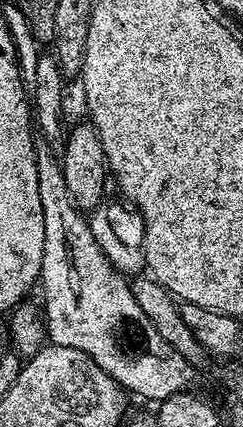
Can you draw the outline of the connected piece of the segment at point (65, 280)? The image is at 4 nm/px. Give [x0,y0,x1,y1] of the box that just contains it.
[35,139,196,403]

